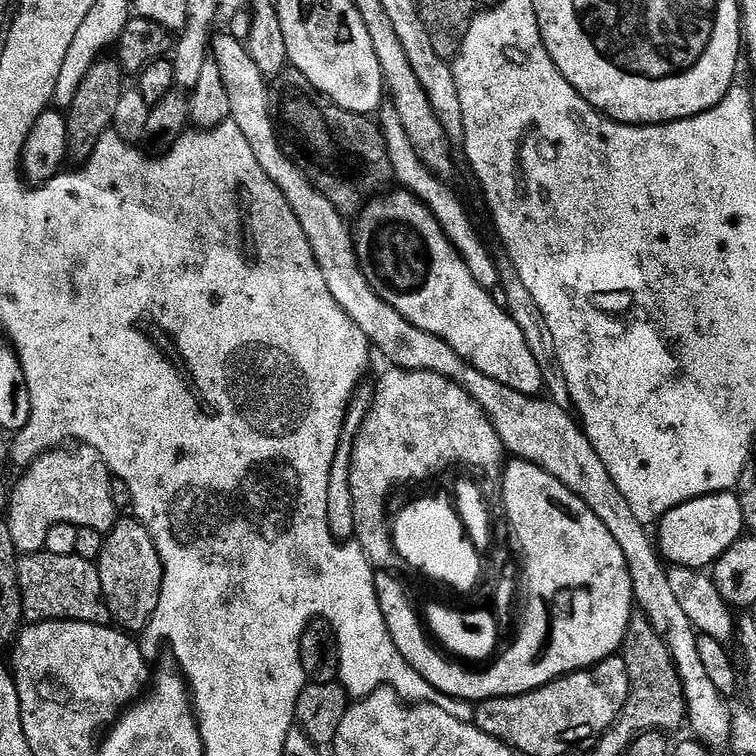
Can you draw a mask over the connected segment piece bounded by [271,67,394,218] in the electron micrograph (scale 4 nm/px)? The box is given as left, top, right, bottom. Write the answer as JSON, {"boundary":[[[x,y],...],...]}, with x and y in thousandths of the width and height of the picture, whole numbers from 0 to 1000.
{"boundary":[[[388,89],[364,102],[358,112],[358,130],[362,134],[364,163],[374,189],[389,202],[390,210],[411,235],[415,247],[431,257],[431,262],[442,267],[442,272],[455,287],[470,287],[488,265],[507,255],[520,242],[519,216],[511,183],[496,157],[447,140],[435,127],[427,127],[393,90]]]}

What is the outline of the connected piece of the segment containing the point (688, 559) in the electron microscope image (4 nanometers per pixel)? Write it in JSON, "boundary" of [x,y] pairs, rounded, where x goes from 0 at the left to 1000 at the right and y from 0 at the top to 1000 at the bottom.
{"boundary":[[[972,649],[946,651],[938,656],[925,656],[892,675],[880,680],[878,687],[872,689],[873,714],[870,709],[870,725],[880,742],[901,751],[918,751],[922,754],[937,754],[946,747],[952,737],[964,734],[968,724],[979,714],[979,708],[985,708],[984,681],[979,668],[978,655]]]}

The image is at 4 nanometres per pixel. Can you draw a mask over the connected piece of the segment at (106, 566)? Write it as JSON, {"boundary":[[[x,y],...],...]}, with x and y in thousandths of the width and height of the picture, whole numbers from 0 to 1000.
{"boundary":[[[179,685],[160,687],[139,714],[143,716],[132,730],[130,750],[143,804],[160,832],[175,839],[189,837],[209,807],[217,774],[217,743],[196,697]]]}

